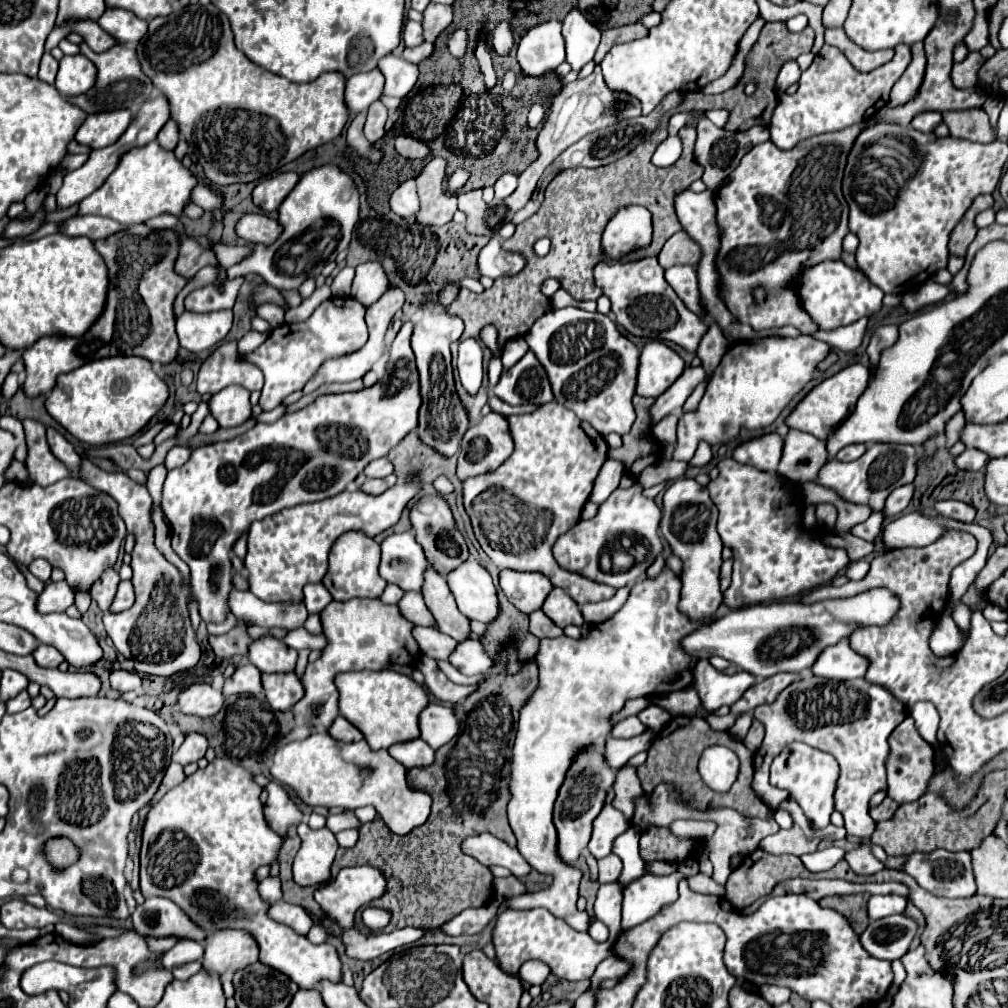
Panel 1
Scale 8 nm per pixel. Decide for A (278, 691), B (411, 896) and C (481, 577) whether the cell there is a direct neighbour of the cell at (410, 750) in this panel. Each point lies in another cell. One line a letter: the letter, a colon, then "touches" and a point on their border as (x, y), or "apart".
A: apart
B: touches (434, 758)
C: apart

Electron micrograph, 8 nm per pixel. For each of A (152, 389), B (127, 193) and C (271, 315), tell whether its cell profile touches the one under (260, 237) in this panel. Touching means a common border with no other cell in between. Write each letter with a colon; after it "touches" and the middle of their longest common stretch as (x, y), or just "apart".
A: apart
B: apart
C: apart

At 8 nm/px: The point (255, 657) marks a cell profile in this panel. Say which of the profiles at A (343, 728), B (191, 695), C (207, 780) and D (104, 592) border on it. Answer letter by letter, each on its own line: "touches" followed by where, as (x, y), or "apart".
A: apart
B: apart
C: apart
D: apart

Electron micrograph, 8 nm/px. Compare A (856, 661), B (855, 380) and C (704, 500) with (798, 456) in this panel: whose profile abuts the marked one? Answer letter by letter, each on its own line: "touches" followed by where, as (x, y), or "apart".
A: apart
B: touches (808, 433)
C: apart

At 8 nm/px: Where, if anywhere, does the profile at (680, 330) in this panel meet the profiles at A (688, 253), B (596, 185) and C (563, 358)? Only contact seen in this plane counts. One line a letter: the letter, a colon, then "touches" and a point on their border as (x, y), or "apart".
A: touches (659, 263)
B: touches (593, 278)
C: touches (613, 321)

